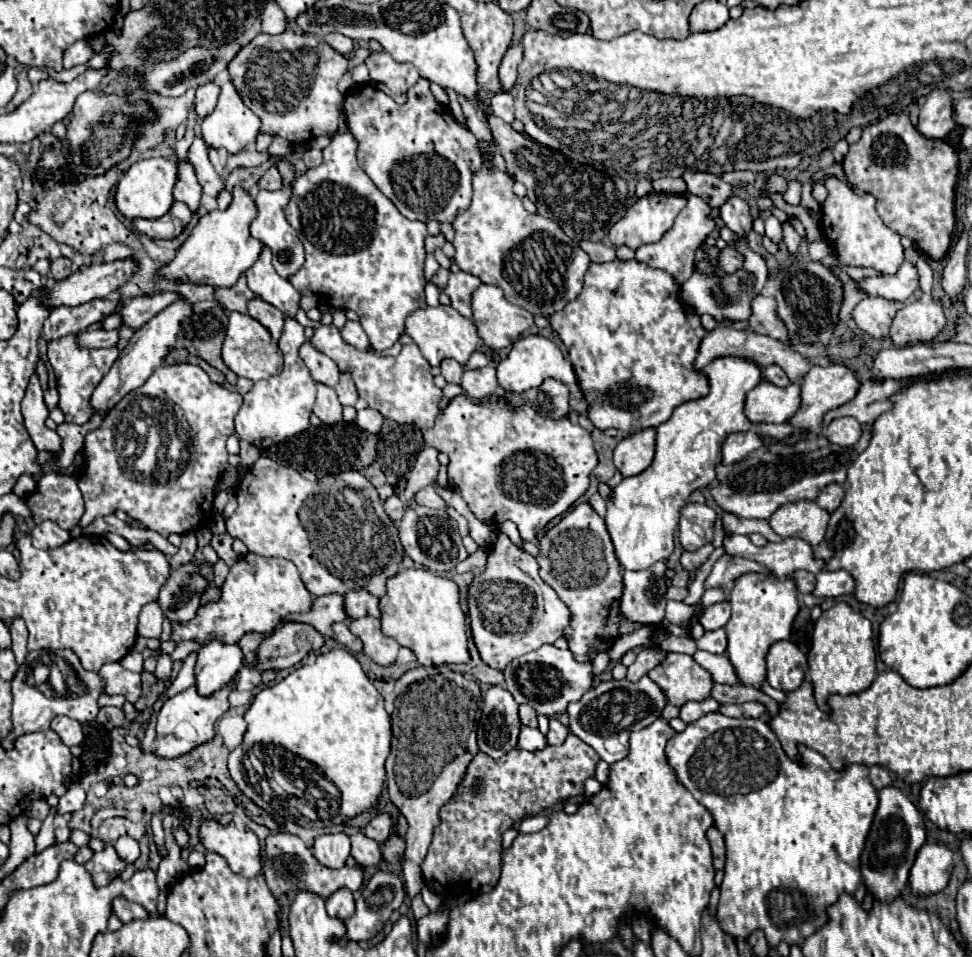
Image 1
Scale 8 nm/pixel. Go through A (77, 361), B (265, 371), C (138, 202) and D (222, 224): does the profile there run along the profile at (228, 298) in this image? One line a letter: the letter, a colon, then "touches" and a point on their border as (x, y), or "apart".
A: apart
B: touches (238, 311)
C: apart
D: touches (229, 285)

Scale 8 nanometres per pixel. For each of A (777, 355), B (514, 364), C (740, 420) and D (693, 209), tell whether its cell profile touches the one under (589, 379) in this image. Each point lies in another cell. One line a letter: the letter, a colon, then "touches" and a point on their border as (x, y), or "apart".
A: touches (696, 353)
B: touches (571, 362)
C: touches (689, 399)
D: touches (656, 268)

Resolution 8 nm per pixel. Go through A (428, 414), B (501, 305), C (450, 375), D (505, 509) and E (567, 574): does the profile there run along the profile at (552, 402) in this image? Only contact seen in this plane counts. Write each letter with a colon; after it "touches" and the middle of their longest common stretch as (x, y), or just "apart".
A: apart
B: apart
C: apart
D: touches (543, 415)
E: apart

